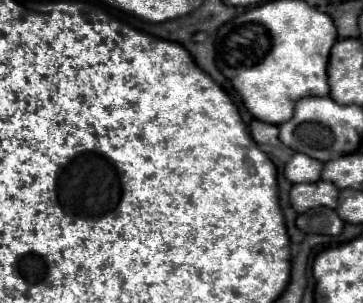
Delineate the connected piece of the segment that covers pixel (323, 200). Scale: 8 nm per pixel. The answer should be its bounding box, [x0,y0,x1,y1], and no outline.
[290,181,338,213]

